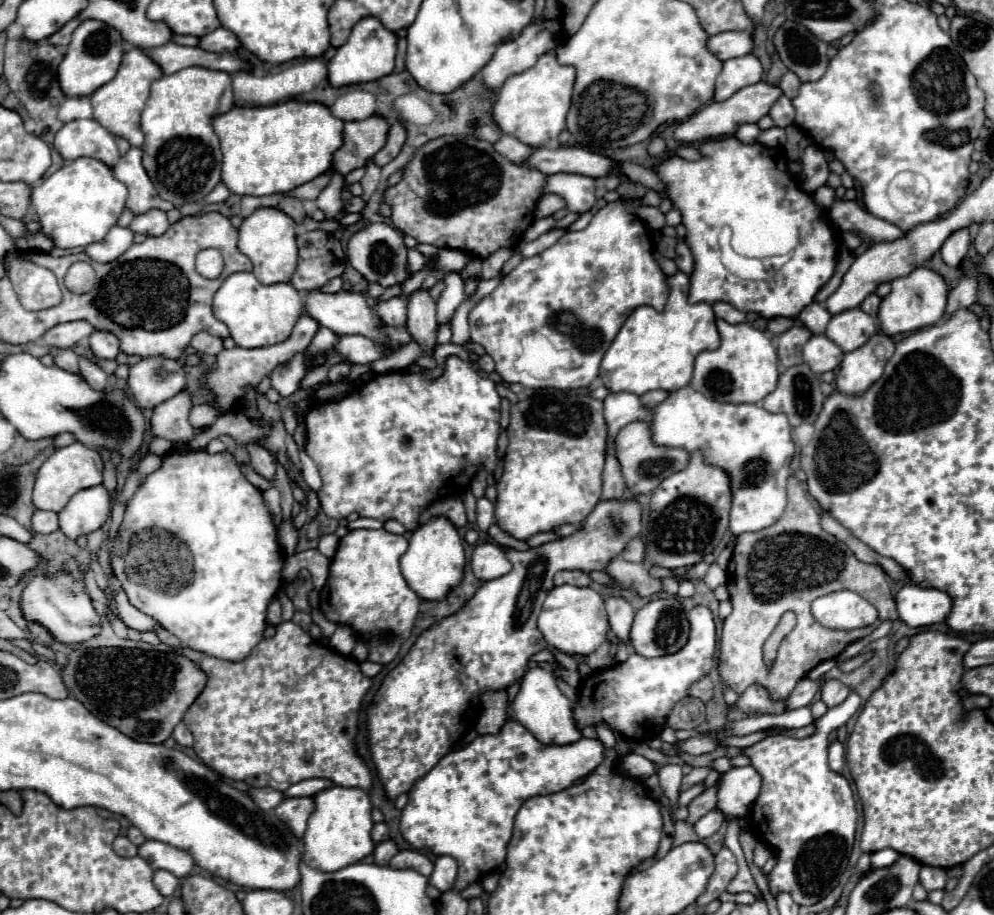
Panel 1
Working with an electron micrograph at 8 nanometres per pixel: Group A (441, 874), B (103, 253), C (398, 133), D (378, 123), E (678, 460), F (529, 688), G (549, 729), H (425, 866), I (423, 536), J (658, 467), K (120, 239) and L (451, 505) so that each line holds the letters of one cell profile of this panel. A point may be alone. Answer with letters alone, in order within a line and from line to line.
A
B K
C
D
E J
F G
H
I
L

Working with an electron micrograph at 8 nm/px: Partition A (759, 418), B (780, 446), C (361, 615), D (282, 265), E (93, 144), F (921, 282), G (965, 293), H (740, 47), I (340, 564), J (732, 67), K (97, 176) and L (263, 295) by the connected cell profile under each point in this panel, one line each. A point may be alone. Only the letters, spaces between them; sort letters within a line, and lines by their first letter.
A B
C I
D
E
F
G
H
J
K
L

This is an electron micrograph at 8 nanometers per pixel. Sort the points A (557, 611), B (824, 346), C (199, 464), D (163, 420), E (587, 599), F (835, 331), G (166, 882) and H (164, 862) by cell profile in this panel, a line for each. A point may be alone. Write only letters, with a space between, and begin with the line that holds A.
A E
B
C
D
F
G
H

